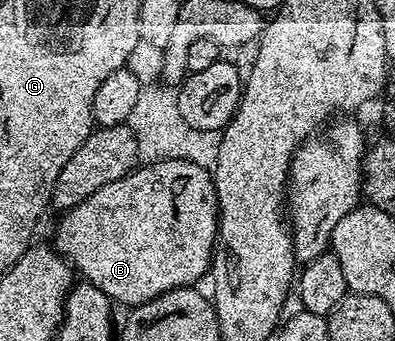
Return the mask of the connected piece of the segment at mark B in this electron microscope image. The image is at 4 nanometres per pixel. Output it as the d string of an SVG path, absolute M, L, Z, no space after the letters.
M184 157L171 159L170 161L150 161L128 173L125 177L115 179L115 183L107 183L95 191L83 203L79 203L73 209L64 210L60 214L61 222L57 225L57 234L54 235L52 244L71 262L74 270L84 280L91 282L99 291L109 296L110 301L118 306L132 307L142 305L159 295L163 295L172 289L183 289L198 284L201 276L210 272L213 264L215 246L219 240L219 208L217 205L217 191L213 182L213 174L206 166L197 165L193 161L187 161Z

